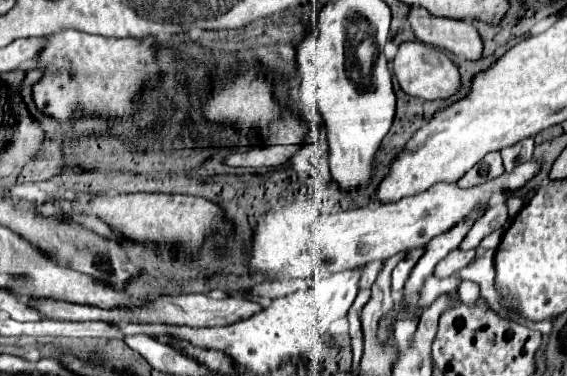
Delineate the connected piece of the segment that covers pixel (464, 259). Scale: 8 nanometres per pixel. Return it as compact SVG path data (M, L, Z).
M453 249L453 253L449 253L445 259L441 259L441 263L437 263L437 269L435 269L435 277L439 279L445 279L445 277L451 277L451 275L457 275L459 269L463 269L465 265L469 265L473 259L475 259L475 249L471 251L461 251L461 249Z

